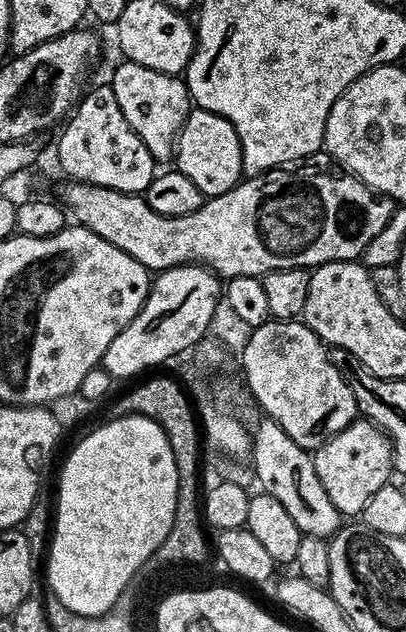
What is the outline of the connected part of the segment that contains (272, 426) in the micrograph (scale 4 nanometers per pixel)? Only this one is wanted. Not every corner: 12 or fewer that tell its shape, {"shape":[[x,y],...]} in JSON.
{"shape":[[280,425],[252,431],[254,475],[303,535],[329,540],[344,516],[311,452]]}

